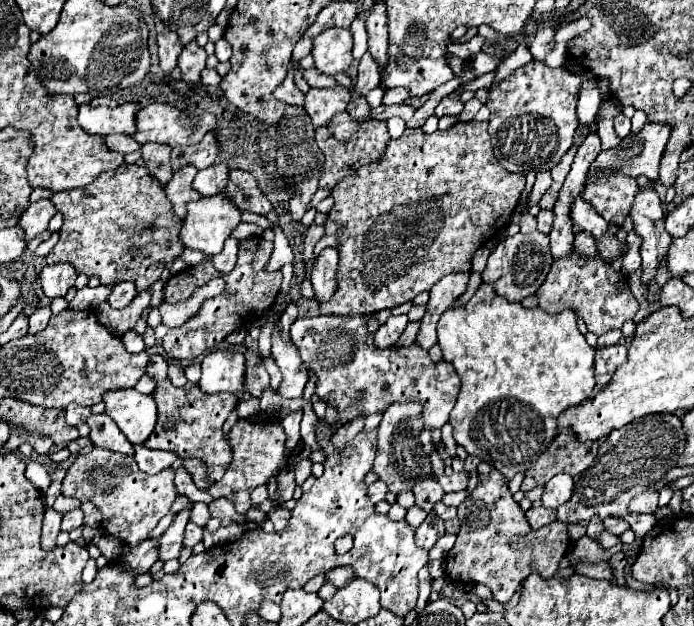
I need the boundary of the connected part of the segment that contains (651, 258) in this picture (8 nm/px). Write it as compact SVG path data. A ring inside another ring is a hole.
M641 189L631 207L631 219L635 225L635 233L641 237L641 279L647 289L653 283L653 277L665 259L673 237L665 231L665 213L661 207L661 199L655 189Z

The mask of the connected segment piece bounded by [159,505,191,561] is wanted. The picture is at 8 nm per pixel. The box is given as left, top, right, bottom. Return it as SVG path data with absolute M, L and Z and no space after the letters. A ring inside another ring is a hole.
M189 505L187 509L179 511L177 517L175 517L175 521L171 523L171 527L159 537L159 559L161 559L161 561L169 561L169 559L177 559L177 557L179 557L179 551L183 549L183 533L185 533L185 525L187 525L187 521L189 521L189 509L191 509L191 505Z

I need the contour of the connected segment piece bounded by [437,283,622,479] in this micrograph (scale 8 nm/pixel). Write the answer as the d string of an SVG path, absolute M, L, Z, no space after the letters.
M481 283L477 293L471 297L471 301L465 307L455 307L455 309L449 309L447 313L443 313L443 317L439 319L439 325L437 325L437 337L439 337L439 345L441 345L441 351L443 351L443 359L453 363L453 367L455 367L459 379L461 379L461 391L459 391L459 397L457 397L457 405L453 407L451 419L449 419L449 423L453 425L455 441L459 445L463 445L469 455L477 455L479 459L483 459L491 467L495 467L501 475L505 475L507 479L513 479L517 473L525 473L525 469L529 469L549 449L553 437L557 435L557 417L565 409L569 409L573 405L579 405L581 401L585 401L585 399L589 399L593 395L593 389L595 389L595 351L600 347L609 347L617 344L622 338L622 332L620 329L608 331L598 337L597 347L593 348L585 341L581 331L577 329L577 321L575 321L575 313L573 311L567 309L567 311L549 315L549 313L541 311L539 307L537 309L525 309L521 303L509 303L507 299L499 297L493 291L491 285Z

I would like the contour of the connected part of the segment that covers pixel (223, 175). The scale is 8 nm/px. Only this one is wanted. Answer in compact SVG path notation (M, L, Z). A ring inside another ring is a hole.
M217 163L197 171L193 189L199 191L203 197L211 197L223 191L227 187L227 181L229 181L229 167L225 163Z

